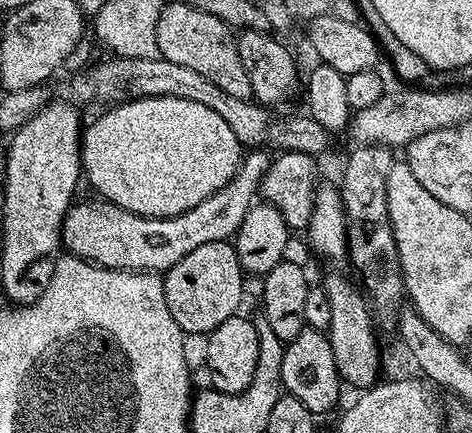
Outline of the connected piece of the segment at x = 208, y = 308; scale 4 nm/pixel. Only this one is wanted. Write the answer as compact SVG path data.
M232 241L216 242L215 244L203 244L200 248L195 248L195 252L190 252L179 260L169 270L164 271L165 295L167 296L167 308L171 308L171 316L175 316L175 324L185 331L186 335L201 334L208 336L212 330L219 328L223 320L234 317L241 306L241 293L245 290L246 279L239 264L237 247Z

